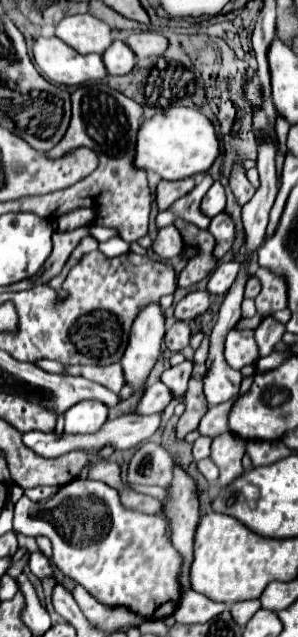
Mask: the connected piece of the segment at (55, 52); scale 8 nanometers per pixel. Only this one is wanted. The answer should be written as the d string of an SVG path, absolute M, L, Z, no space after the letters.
M56 36L36 38L32 54L40 76L52 84L80 86L84 82L102 80L108 74L100 54L78 54Z

